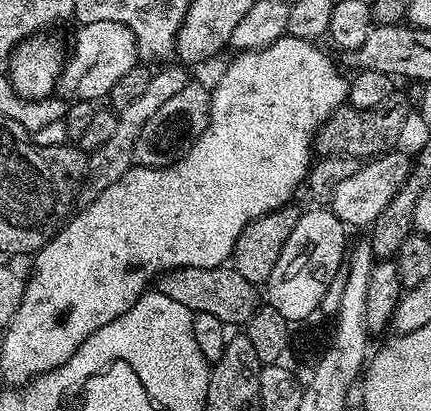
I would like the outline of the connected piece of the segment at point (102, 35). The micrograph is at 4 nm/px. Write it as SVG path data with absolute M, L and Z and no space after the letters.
M97 20L94 24L83 24L79 29L72 50L70 46L64 66L58 71L59 97L69 103L107 99L119 78L138 64L136 37L126 24L114 24L112 20Z

